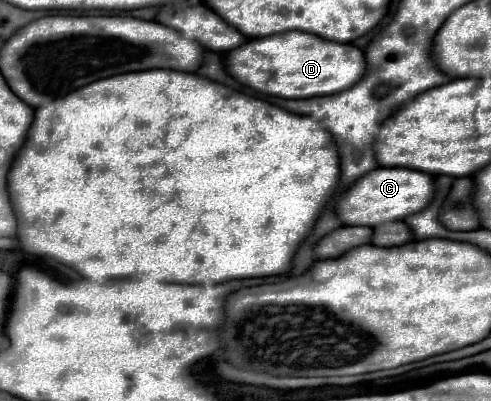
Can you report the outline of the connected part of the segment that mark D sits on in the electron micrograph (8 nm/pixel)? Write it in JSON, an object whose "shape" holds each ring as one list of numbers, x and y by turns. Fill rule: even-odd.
{"shape":[[284,32,256,38,226,54,228,72,244,86,280,98,312,98,340,94,366,74,366,56,354,44,336,44,308,32]]}

